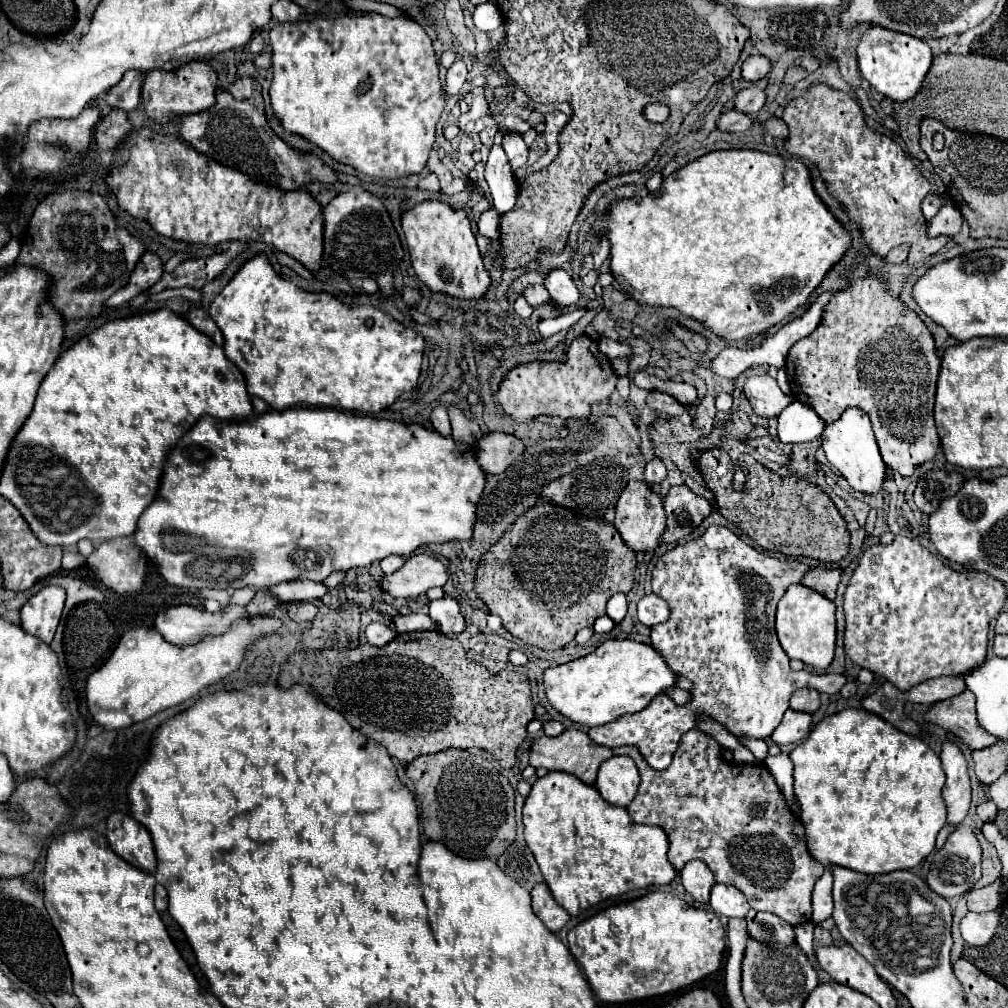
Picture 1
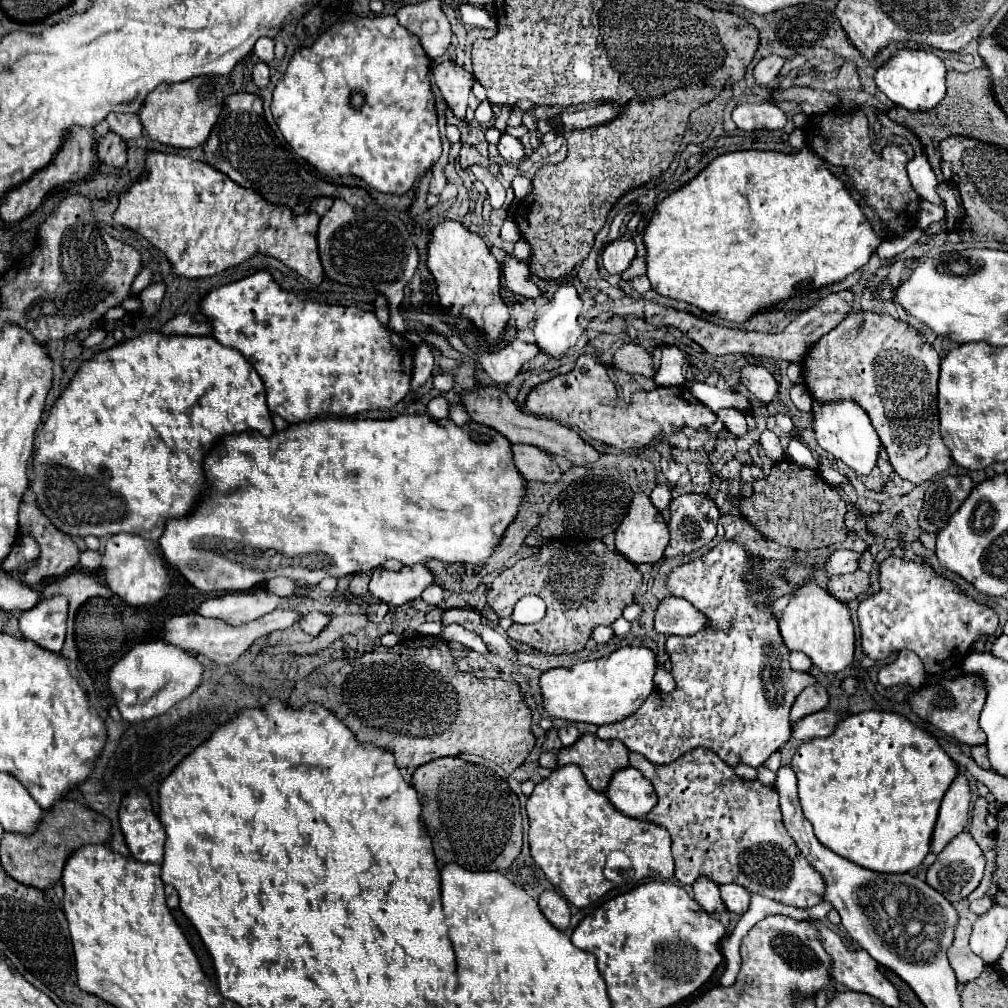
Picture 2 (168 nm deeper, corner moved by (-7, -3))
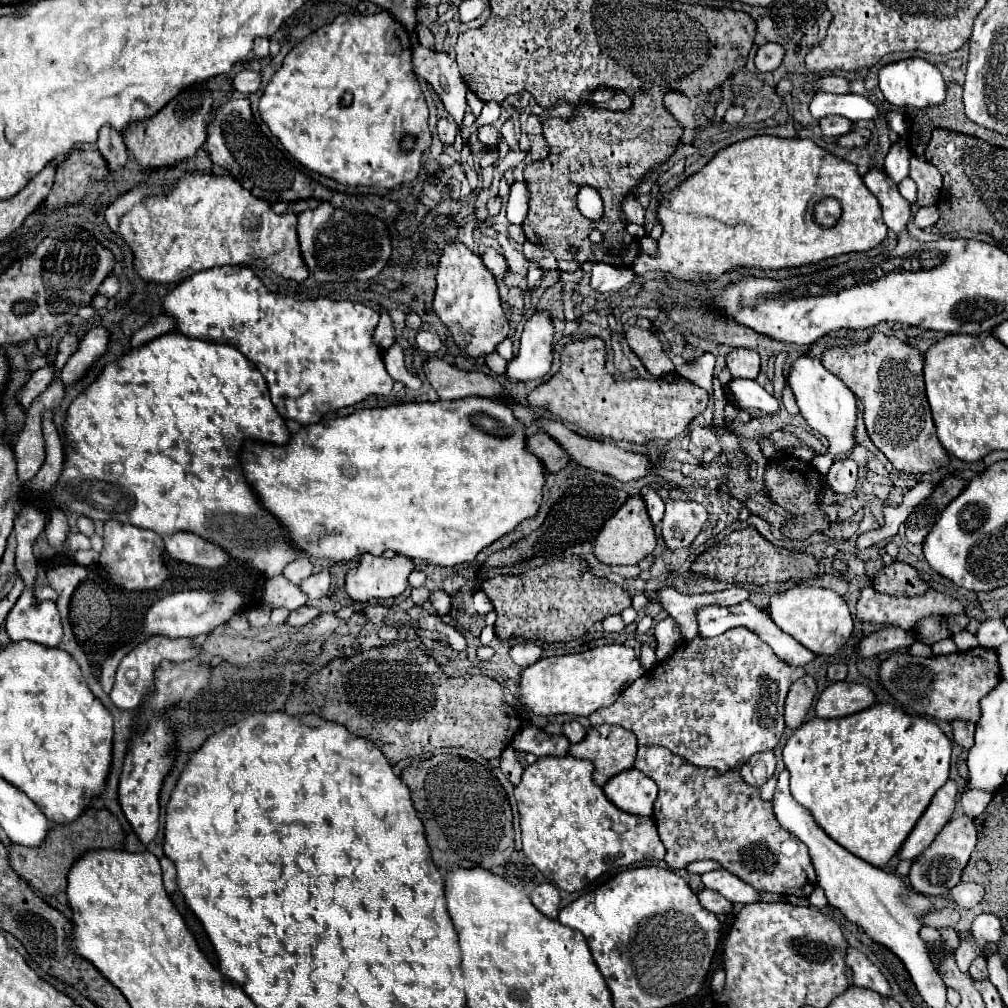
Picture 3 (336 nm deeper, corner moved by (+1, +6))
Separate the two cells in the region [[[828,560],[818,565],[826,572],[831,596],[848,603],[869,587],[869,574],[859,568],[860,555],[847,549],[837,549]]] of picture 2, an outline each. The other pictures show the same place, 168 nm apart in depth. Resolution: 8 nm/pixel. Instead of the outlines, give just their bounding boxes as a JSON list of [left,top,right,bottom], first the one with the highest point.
[[818,549,860,576],[827,568,869,603]]

